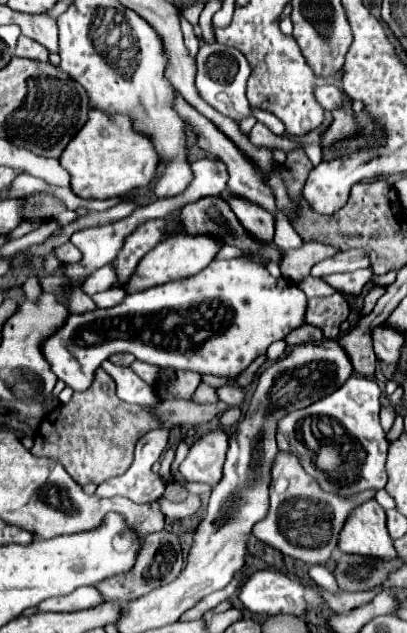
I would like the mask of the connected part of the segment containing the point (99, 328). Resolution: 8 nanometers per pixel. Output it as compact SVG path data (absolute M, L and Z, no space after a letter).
M244 257L228 261L216 259L192 277L168 281L138 293L130 293L116 307L96 309L82 315L68 315L60 329L46 337L40 349L54 375L74 391L86 391L92 385L94 371L100 367L100 363L112 353L120 351L128 351L136 359L158 365L162 369L190 370L236 381L238 375L258 355L266 353L270 343L284 339L292 329L304 323L304 311L306 297L304 293L300 293L296 283L284 277L274 279L260 263L248 261Z

